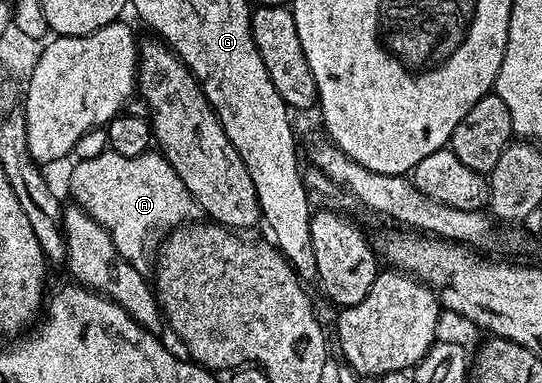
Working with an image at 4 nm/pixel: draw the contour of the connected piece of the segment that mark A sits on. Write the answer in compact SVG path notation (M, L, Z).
M104 150L96 157L90 157L82 160L77 160L70 173L70 179L68 181L70 185L70 195L77 206L83 207L88 213L88 217L92 217L96 220L101 227L112 237L112 245L116 245L116 253L120 253L120 257L124 257L130 264L134 266L138 271L146 273L151 270L152 267L152 247L150 251L150 243L157 244L159 240L163 238L167 233L174 230L175 227L181 227L191 221L197 220L200 215L200 208L196 200L193 199L192 193L188 191L184 181L180 180L180 175L176 173L171 167L171 163L161 156L159 152L149 151L144 154L137 154L136 157L121 156L120 153L116 153L112 150Z

